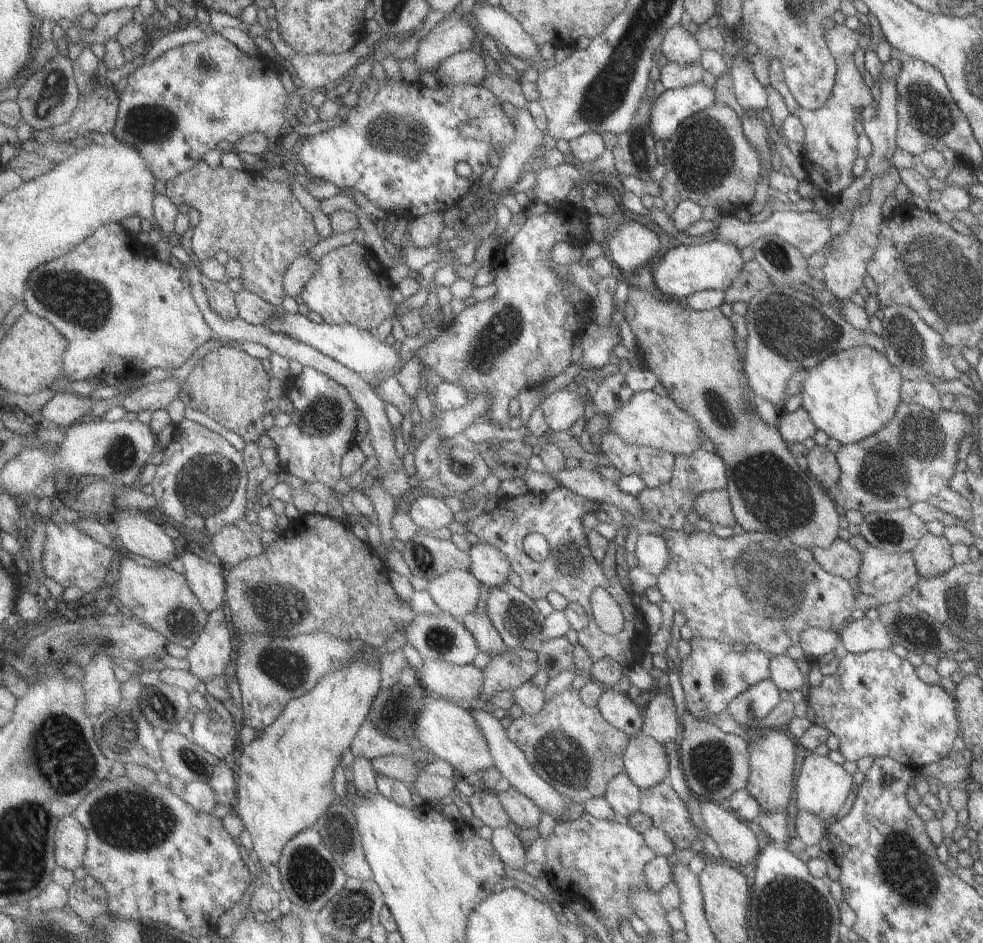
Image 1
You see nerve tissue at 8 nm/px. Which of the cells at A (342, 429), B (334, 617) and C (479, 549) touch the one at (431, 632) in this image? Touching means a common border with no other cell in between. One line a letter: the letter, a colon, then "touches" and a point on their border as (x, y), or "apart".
A: apart
B: touches (410, 623)
C: apart

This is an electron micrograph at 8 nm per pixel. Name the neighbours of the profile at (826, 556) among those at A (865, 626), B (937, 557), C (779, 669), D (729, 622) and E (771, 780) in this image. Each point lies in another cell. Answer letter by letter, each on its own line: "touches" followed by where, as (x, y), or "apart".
A: apart
B: apart
C: apart
D: touches (823, 569)
E: apart

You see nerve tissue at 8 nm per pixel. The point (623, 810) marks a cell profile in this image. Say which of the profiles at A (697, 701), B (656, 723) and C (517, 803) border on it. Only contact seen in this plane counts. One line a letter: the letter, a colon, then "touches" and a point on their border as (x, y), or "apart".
A: apart
B: apart
C: apart

